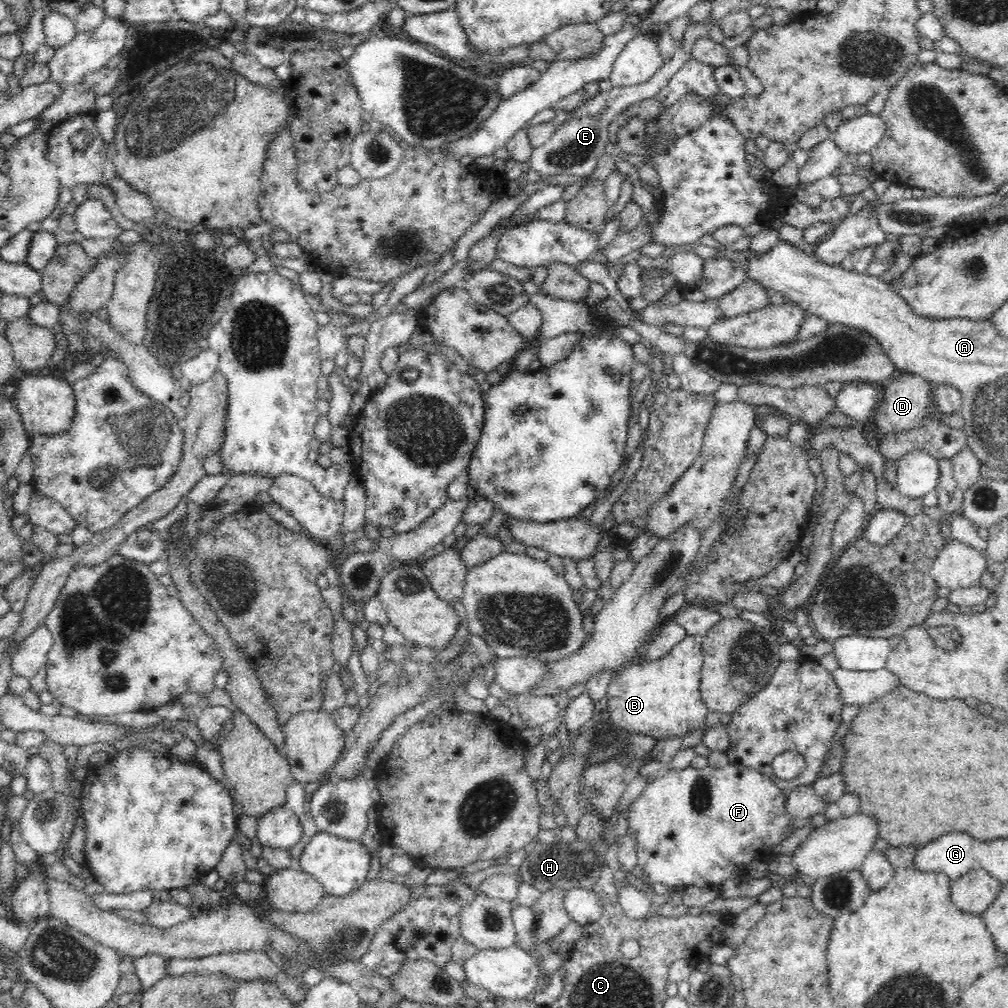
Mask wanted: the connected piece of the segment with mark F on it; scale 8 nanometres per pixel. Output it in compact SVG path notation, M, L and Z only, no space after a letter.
M728 764L720 768L708 766L704 768L686 767L682 770L665 769L663 775L660 777L656 776L654 780L647 782L645 789L627 808L627 834L634 835L636 845L638 845L637 865L644 869L645 875L654 883L660 883L666 886L678 886L680 888L691 885L698 888L714 887L715 885L720 887L722 886L722 882L727 879L734 879L736 876L740 876L740 867L748 868L748 865L754 859L761 858L766 860L768 854L771 854L774 859L778 858L774 854L773 848L781 844L794 830L791 826L789 827L790 821L793 818L786 812L787 794L788 790L783 790L779 786L776 786L765 774L757 770L752 770L743 764Z

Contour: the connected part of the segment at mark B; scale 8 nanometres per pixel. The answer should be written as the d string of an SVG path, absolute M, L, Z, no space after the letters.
M688 636L674 648L670 649L658 660L636 660L630 663L620 674L615 675L609 682L607 690L607 706L610 721L625 732L647 734L656 739L686 736L705 724L709 710L702 700L700 692L700 679L703 669L703 650L701 639Z

